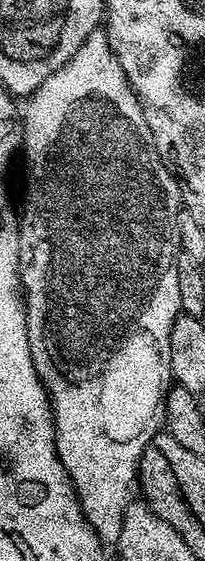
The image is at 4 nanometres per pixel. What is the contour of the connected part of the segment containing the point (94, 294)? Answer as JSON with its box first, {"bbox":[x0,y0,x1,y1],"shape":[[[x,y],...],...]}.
{"bbox":[19,29,183,545],"shape":[[[98,29],[91,33],[91,37],[87,37],[87,41],[76,53],[71,57],[71,61],[67,61],[62,67],[58,69],[51,77],[47,77],[47,81],[34,91],[32,95],[28,96],[25,107],[25,167],[29,170],[29,176],[26,177],[25,183],[29,186],[29,231],[20,232],[19,238],[21,240],[21,265],[19,268],[19,278],[21,281],[21,290],[25,301],[25,324],[27,325],[27,341],[31,349],[31,361],[35,365],[35,373],[37,378],[41,381],[41,386],[45,388],[46,396],[51,404],[51,414],[53,416],[53,426],[55,428],[55,442],[57,445],[57,455],[61,458],[61,464],[65,466],[65,472],[69,475],[69,481],[73,485],[74,492],[80,502],[81,511],[87,517],[87,521],[95,529],[102,544],[113,545],[116,544],[119,533],[123,529],[123,517],[127,513],[129,504],[134,498],[133,487],[135,491],[135,484],[139,479],[139,464],[141,462],[141,455],[147,449],[147,445],[152,443],[157,438],[159,432],[163,427],[163,407],[167,392],[170,390],[173,383],[173,374],[171,373],[171,329],[175,325],[178,315],[182,314],[181,302],[179,301],[179,248],[181,246],[181,228],[178,220],[183,215],[183,204],[181,201],[181,184],[177,182],[176,174],[167,166],[161,154],[157,152],[157,148],[152,138],[147,137],[144,130],[137,128],[138,121],[144,120],[145,109],[142,107],[137,94],[133,91],[133,86],[129,83],[129,78],[123,73],[123,65],[119,65],[119,61],[115,57],[115,53],[109,44],[108,34],[104,30]]]}

